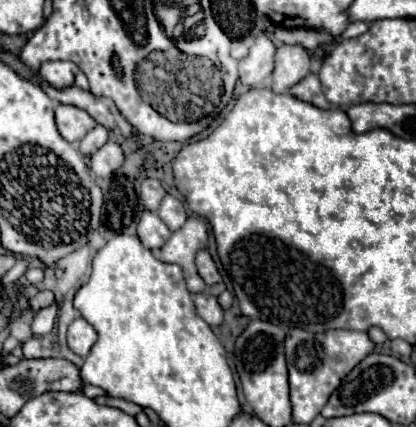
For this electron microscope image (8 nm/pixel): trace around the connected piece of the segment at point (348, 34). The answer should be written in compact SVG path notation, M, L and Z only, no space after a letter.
M352 22L350 28L346 28L346 32L342 34L342 38L358 38L369 29L370 25L371 22Z

